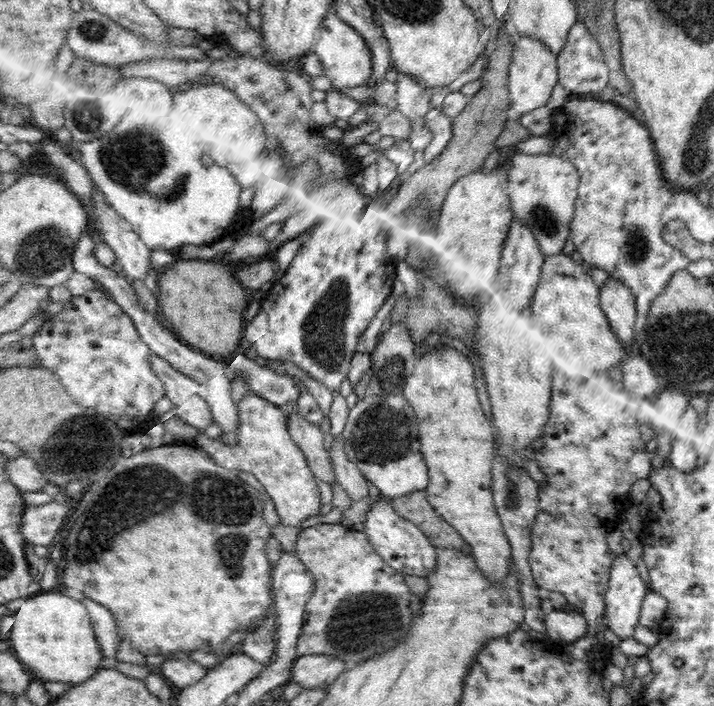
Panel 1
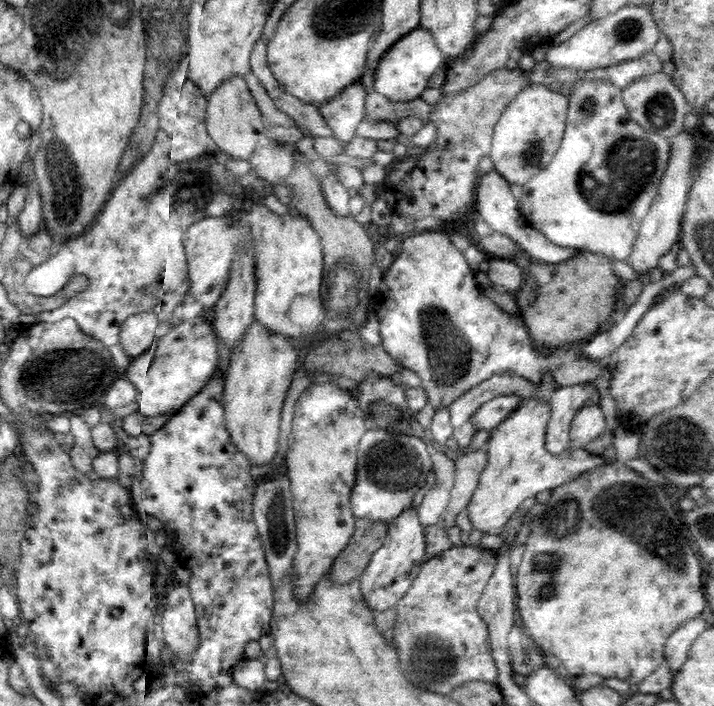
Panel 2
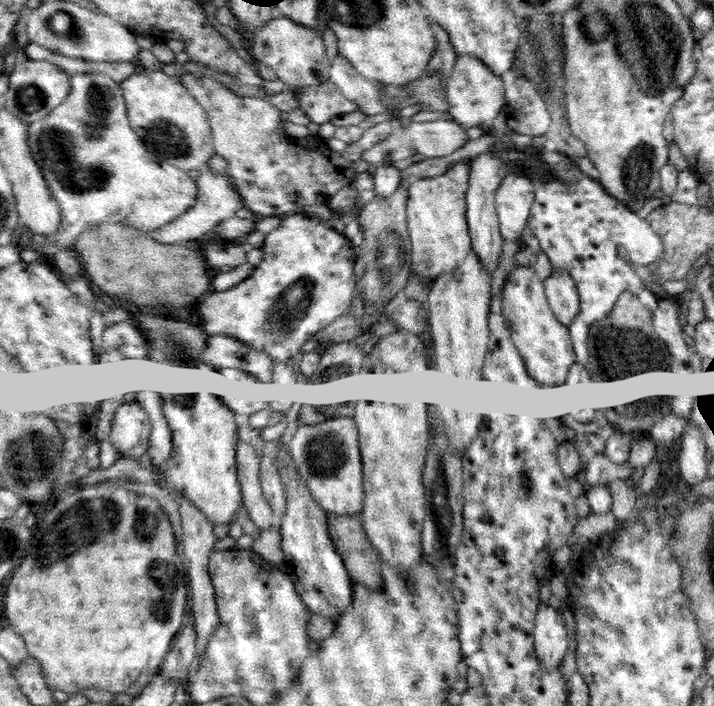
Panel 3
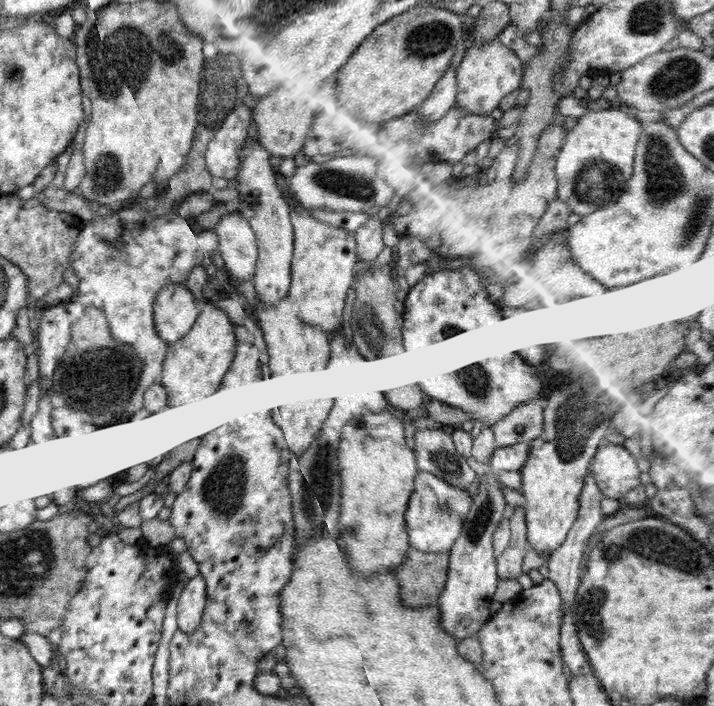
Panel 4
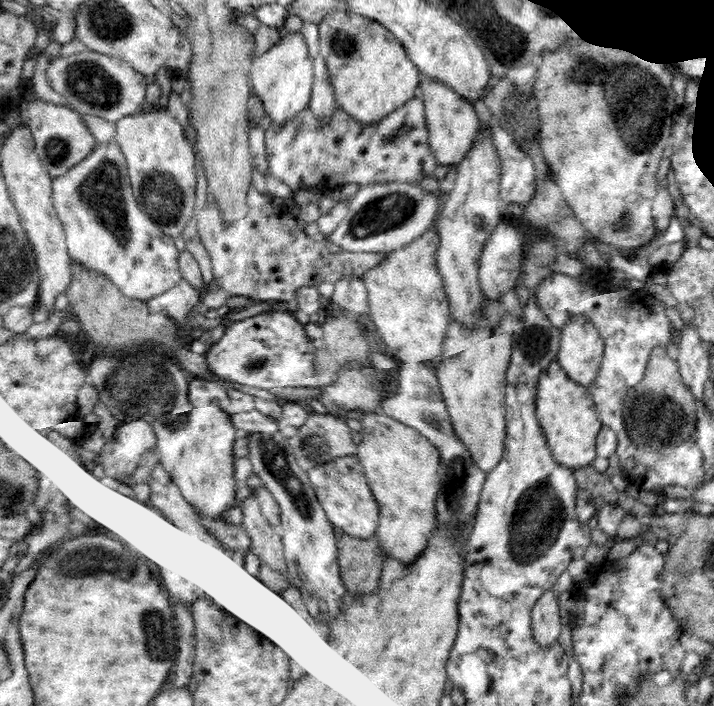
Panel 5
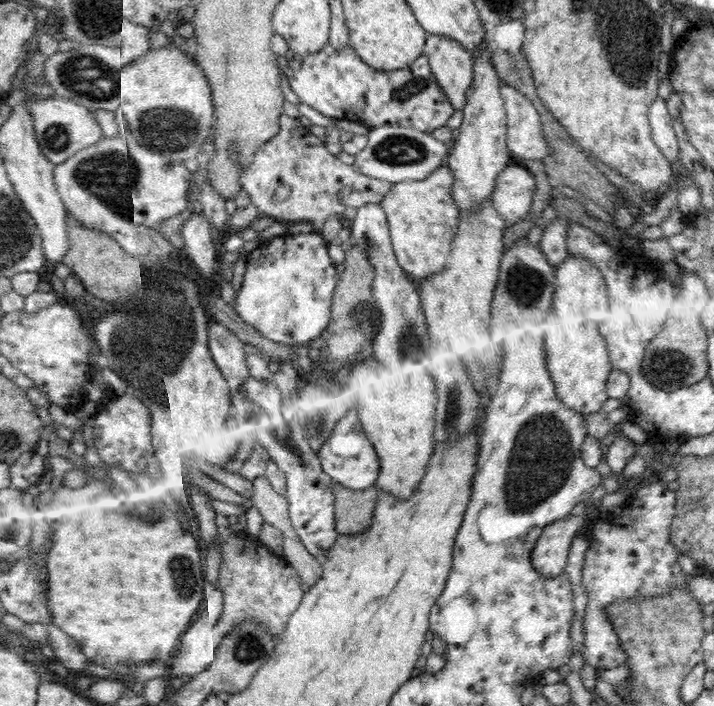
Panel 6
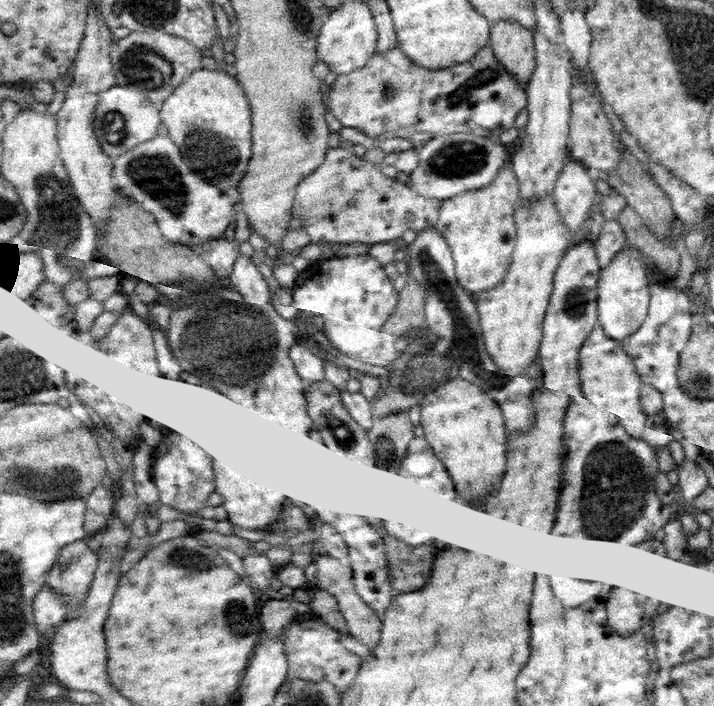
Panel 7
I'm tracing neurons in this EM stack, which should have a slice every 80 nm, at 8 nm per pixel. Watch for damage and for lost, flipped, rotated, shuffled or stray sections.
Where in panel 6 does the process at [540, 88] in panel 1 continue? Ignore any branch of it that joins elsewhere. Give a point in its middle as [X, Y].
[454, 67]

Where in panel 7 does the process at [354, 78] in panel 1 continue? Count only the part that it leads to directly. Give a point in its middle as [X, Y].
[349, 41]

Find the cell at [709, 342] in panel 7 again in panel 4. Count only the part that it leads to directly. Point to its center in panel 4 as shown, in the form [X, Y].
[97, 375]

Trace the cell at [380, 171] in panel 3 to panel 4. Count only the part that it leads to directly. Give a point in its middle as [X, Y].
[368, 242]

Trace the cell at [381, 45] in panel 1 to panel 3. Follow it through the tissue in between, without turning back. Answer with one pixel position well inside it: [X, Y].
[297, 1]

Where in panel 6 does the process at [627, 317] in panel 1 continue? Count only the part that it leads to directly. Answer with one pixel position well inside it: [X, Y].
[583, 293]

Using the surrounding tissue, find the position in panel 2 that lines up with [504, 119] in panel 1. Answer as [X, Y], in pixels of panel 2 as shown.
[267, 168]

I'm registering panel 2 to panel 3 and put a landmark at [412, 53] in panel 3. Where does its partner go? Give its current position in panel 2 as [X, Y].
[285, 63]

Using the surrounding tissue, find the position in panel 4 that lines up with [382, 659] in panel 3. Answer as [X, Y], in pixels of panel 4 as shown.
[400, 680]

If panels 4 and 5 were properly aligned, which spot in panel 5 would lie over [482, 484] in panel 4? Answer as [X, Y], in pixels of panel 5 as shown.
[282, 449]

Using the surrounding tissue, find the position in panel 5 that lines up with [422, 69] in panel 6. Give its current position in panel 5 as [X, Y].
[417, 108]

